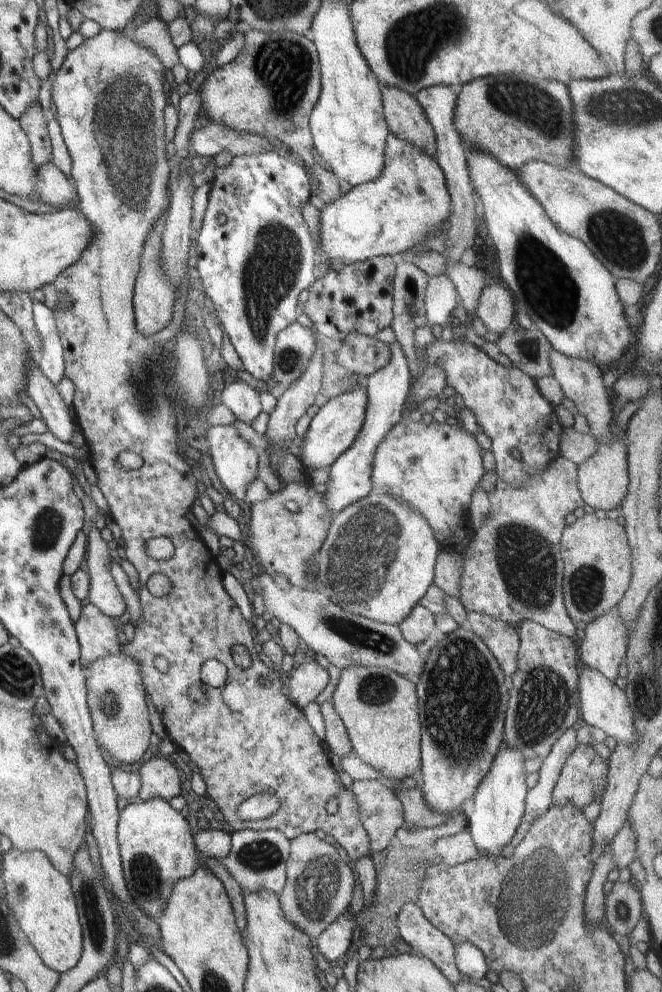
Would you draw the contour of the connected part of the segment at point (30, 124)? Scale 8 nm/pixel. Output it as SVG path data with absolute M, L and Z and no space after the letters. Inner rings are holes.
M40 104L33 105L26 111L18 122L28 136L31 146L33 163L39 167L52 163L52 147L48 136L47 121L42 115Z

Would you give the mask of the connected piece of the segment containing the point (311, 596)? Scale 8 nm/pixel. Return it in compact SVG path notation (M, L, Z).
M264 572L262 576L254 577L259 578L263 588L262 596L264 597L267 612L273 618L278 618L281 623L290 626L292 630L296 631L296 634L302 637L302 640L306 642L309 648L316 654L326 656L331 664L334 664L340 670L352 667L384 667L402 676L406 676L410 672L412 674L421 674L423 671L422 664L425 661L418 655L416 646L405 639L398 625L387 625L386 623L379 623L378 621L349 613L347 610L339 608L337 604L334 604L325 594L320 593L318 590L309 591L308 589L299 589L292 586L288 589L278 588L267 572Z

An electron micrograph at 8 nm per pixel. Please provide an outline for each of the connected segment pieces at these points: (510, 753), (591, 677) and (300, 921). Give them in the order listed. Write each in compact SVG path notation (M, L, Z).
M503 745L497 752L496 758L488 774L483 778L473 796L474 808L468 814L467 826L474 839L476 848L482 857L497 857L502 848L509 844L516 834L523 819L527 801L526 777L524 770L525 758L513 747Z
M579 664L578 696L580 714L586 725L603 730L608 736L612 736L618 743L630 744L637 739L633 727L633 712L631 711L626 693L619 689L615 681L598 670Z
M315 833L291 840L286 861L287 879L277 896L285 917L315 941L341 914L349 910L357 874L338 855L337 845L326 843Z

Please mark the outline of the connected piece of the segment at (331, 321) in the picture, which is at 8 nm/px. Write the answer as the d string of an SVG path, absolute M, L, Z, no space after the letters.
M374 257L349 265L335 261L329 266L329 272L321 280L312 283L307 290L306 302L300 305L300 313L312 320L312 328L316 333L342 342L352 331L376 337L380 330L391 326L392 289L396 270L393 257Z

